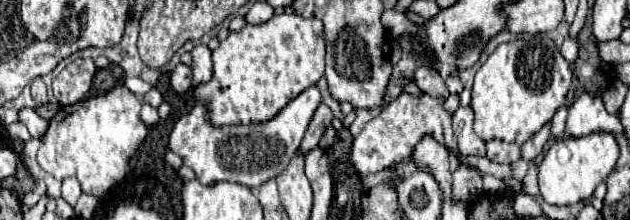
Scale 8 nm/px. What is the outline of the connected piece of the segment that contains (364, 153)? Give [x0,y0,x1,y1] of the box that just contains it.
[350,92,456,176]

